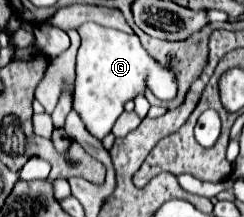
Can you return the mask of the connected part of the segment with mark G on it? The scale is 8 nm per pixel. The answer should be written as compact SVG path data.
M85 23L75 30L81 35L81 47L77 53L73 109L79 113L85 123L85 129L89 129L93 137L103 139L107 133L111 133L113 123L123 113L123 105L135 99L151 85L153 93L159 99L171 101L175 97L177 85L173 81L173 71L169 67L157 65L147 55L135 33L123 33L95 23Z

